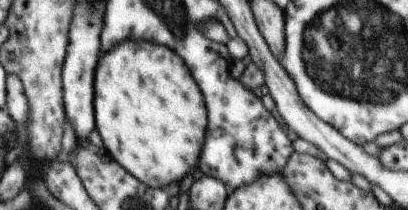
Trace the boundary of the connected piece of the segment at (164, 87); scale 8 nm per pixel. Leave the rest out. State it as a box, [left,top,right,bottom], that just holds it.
[95,41,208,189]

